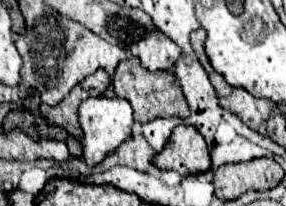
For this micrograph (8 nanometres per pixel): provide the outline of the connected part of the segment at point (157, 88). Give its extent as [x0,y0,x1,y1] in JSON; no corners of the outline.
[113,58,189,124]

